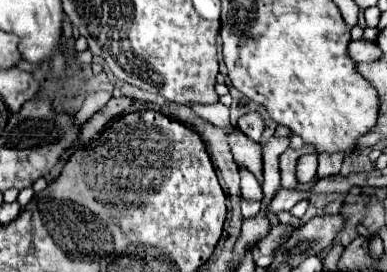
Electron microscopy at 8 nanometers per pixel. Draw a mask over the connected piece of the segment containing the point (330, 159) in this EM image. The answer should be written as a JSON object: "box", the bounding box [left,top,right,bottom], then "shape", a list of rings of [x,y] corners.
{"box":[317,153,343,177],"shape":[[[321,153],[319,155],[319,171],[317,171],[317,177],[331,177],[331,175],[337,175],[341,171],[341,163],[343,163],[343,153]]]}

